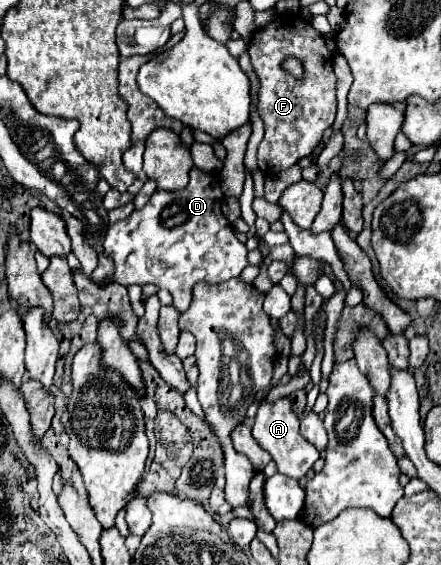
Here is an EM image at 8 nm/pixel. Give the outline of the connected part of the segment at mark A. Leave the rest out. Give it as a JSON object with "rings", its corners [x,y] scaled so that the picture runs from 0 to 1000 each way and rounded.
{"rings":[[[653,701],[630,704],[626,712],[590,712],[580,747],[571,754],[571,772],[599,796],[612,800],[617,814],[630,821],[630,835],[644,842],[662,842],[671,850],[694,842],[707,821],[726,811],[726,800],[707,786],[698,786],[694,775],[680,768],[680,740],[662,729],[662,712]]]}

